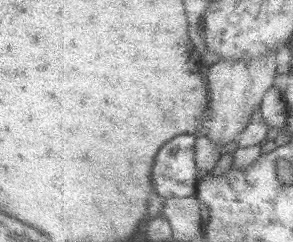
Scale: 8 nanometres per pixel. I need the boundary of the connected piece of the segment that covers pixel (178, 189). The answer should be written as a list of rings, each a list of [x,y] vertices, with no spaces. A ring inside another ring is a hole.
[[[185,133],[169,141],[160,150],[153,178],[157,195],[166,201],[176,197],[194,197],[199,192],[198,140],[196,134]]]

